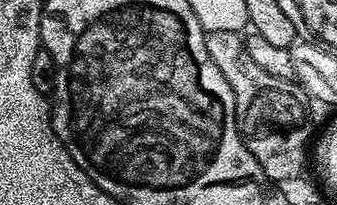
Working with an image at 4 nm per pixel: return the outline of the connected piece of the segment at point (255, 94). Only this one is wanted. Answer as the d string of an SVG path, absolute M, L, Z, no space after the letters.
M212 31L206 33L206 46L208 55L212 55L212 63L220 67L224 79L228 79L228 87L232 87L238 135L246 144L246 149L252 155L252 159L260 163L267 182L277 183L284 179L303 176L305 169L302 168L306 165L306 144L310 141L310 121L306 118L307 98L300 92L299 86L293 80L276 79L276 75L268 75L268 71L262 70L252 60L252 55L248 55L246 42L241 32Z

